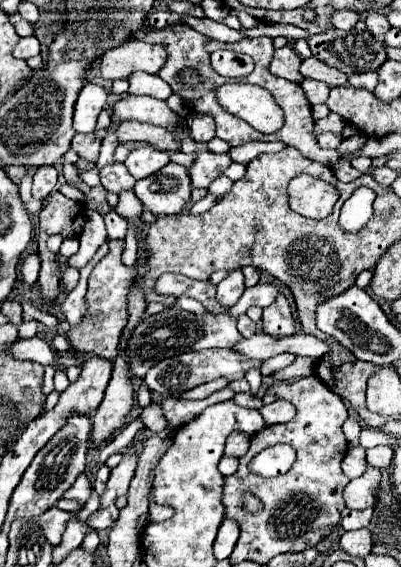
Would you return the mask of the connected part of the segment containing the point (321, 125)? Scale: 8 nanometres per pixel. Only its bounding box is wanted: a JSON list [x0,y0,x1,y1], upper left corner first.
[315,113,345,133]

